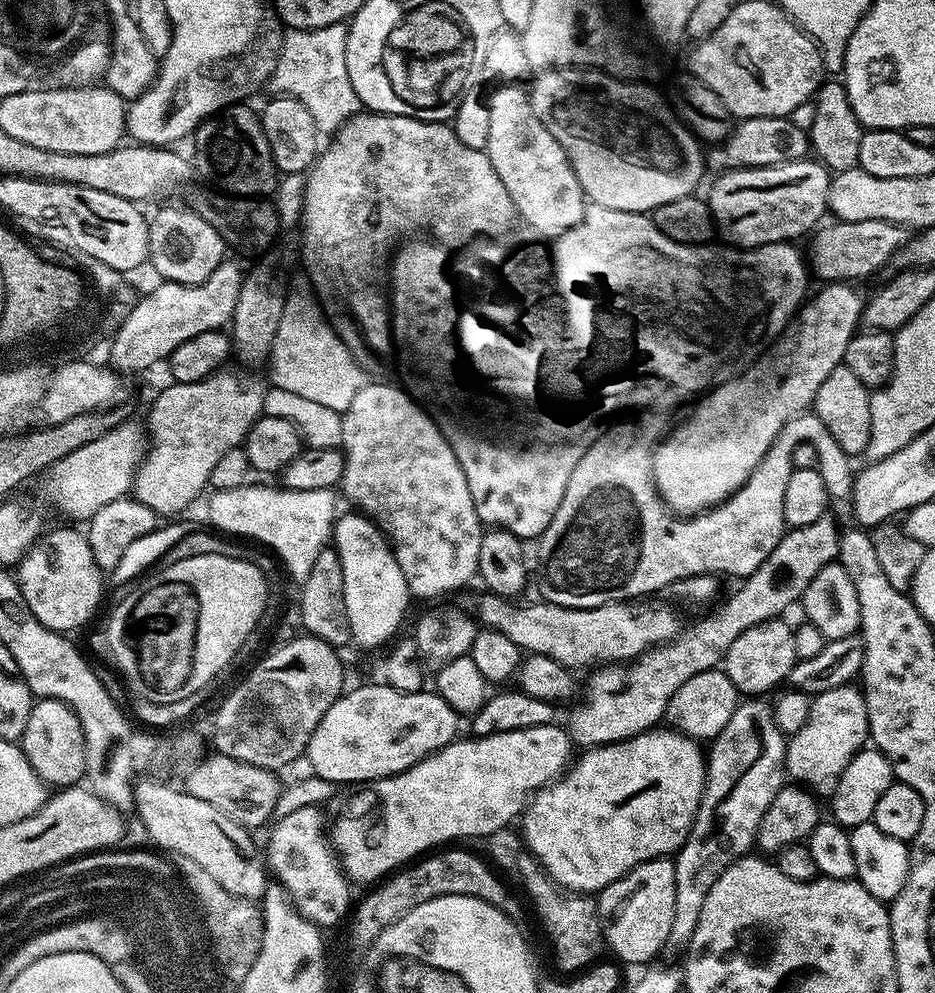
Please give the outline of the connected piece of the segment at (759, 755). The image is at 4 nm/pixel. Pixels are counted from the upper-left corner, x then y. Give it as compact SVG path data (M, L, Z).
M748 698L743 702L737 703L734 714L730 718L730 722L726 722L726 726L722 726L722 734L718 734L715 740L711 741L710 747L706 752L706 767L708 769L708 779L704 781L704 793L700 799L698 806L698 814L692 823L690 834L686 838L686 842L681 846L680 851L675 853L674 863L676 870L674 872L674 926L670 926L670 934L664 943L664 952L667 955L676 956L687 949L689 942L694 938L694 930L698 926L698 917L702 915L702 905L706 902L706 894L710 894L710 886L714 886L714 882L718 882L721 874L741 856L747 856L753 851L754 845L757 843L760 835L760 823L766 814L766 810L770 810L770 802L774 802L774 798L778 794L778 790L785 787L786 773L784 771L784 749L786 747L786 734L780 727L776 725L774 708L771 703L767 704L764 698Z

